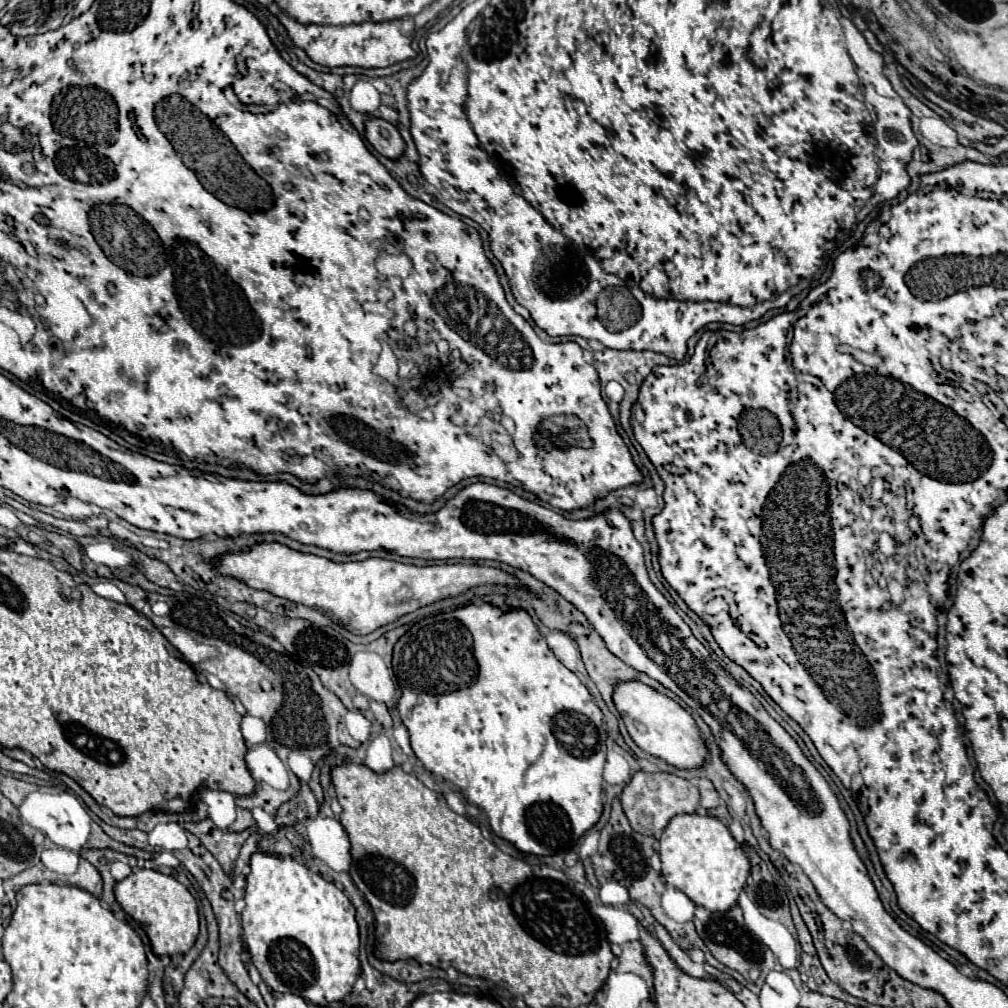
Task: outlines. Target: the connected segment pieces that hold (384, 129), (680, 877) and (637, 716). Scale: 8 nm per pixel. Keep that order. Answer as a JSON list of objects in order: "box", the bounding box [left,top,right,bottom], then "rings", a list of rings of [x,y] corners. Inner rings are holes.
[{"box":[366,118,406,160],"rings":[[[370,118],[366,122],[366,138],[382,156],[390,160],[400,158],[406,148],[398,130],[390,122],[384,122],[382,118]]]},{"box":[660,814,750,912],"rings":[[[678,814],[670,820],[660,838],[662,876],[666,884],[682,890],[692,902],[712,912],[728,912],[750,874],[750,860],[730,830],[714,816]]]},{"box":[614,682,708,770],"rings":[[[626,682],[616,688],[614,702],[630,736],[644,752],[680,770],[692,770],[704,766],[708,756],[708,744],[704,742],[694,718],[674,700],[654,692],[650,686],[642,682]]]}]

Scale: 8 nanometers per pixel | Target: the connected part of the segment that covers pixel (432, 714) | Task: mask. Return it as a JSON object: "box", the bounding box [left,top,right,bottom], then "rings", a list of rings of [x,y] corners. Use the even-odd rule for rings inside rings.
{"box":[394,604,606,856],"rings":[[[470,604],[458,608],[448,614],[436,614],[416,624],[394,648],[394,672],[398,684],[402,688],[402,698],[398,702],[398,712],[404,726],[410,732],[410,742],[416,758],[424,764],[424,768],[432,774],[442,776],[446,782],[454,784],[466,798],[468,804],[478,806],[486,812],[492,832],[510,844],[514,844],[520,852],[550,856],[556,852],[566,852],[576,846],[586,830],[590,830],[602,816],[602,768],[606,762],[606,728],[602,726],[602,710],[592,700],[588,688],[578,680],[578,676],[568,670],[560,660],[556,660],[554,652],[548,648],[544,636],[538,632],[530,614],[522,608],[502,612],[490,604]]]}

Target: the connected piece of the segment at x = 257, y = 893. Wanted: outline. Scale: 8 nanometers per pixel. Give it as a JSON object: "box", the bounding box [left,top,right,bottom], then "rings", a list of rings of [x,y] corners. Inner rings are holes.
{"box":[240,852,360,1006],"rings":[[[258,852],[250,860],[250,874],[246,876],[244,902],[246,906],[240,918],[246,948],[252,956],[252,964],[258,968],[264,982],[274,992],[298,994],[316,1006],[326,1006],[330,1002],[342,1000],[346,994],[352,992],[352,986],[360,974],[358,924],[356,924],[356,908],[340,888],[324,880],[320,874],[310,872],[306,866],[294,862],[292,858],[280,858]]]}

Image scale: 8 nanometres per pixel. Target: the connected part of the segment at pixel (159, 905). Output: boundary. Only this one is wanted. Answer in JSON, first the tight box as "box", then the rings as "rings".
{"box":[114,868,198,956],"rings":[[[140,868],[134,870],[130,876],[126,876],[124,880],[116,882],[114,896],[122,906],[122,910],[142,924],[150,940],[152,952],[156,956],[184,954],[192,948],[198,936],[198,906],[188,888],[182,886],[176,878],[156,870]]]}

